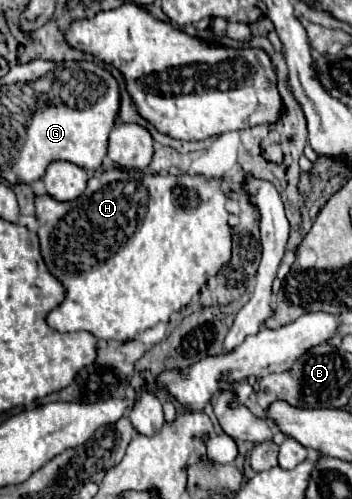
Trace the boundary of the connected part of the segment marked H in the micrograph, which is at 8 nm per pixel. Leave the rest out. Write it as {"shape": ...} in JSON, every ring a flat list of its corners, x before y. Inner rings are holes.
{"shape":[[110,169,104,173,98,173,94,177,88,179,88,187,84,191,84,195,80,195,74,201,68,203,60,203,54,201,48,195,36,197,36,219,38,219,38,237,40,237,40,251,42,251,42,259,48,267,48,271,64,285,64,301,52,309,46,315,46,323,62,333,70,333,70,331,88,331,92,333,96,339,106,339,106,341,132,341,136,333,146,331,158,323,166,323,170,319,170,315,174,311,180,311,182,307,186,307,190,303,190,299,200,291,200,287,218,273,218,269,222,265,226,265,230,261,230,243,232,243,232,235,230,235,230,225,228,225,228,211,224,209,228,201,228,195,222,193,222,181,220,179,208,179,202,175,142,175,140,171,120,171,120,169]]}

